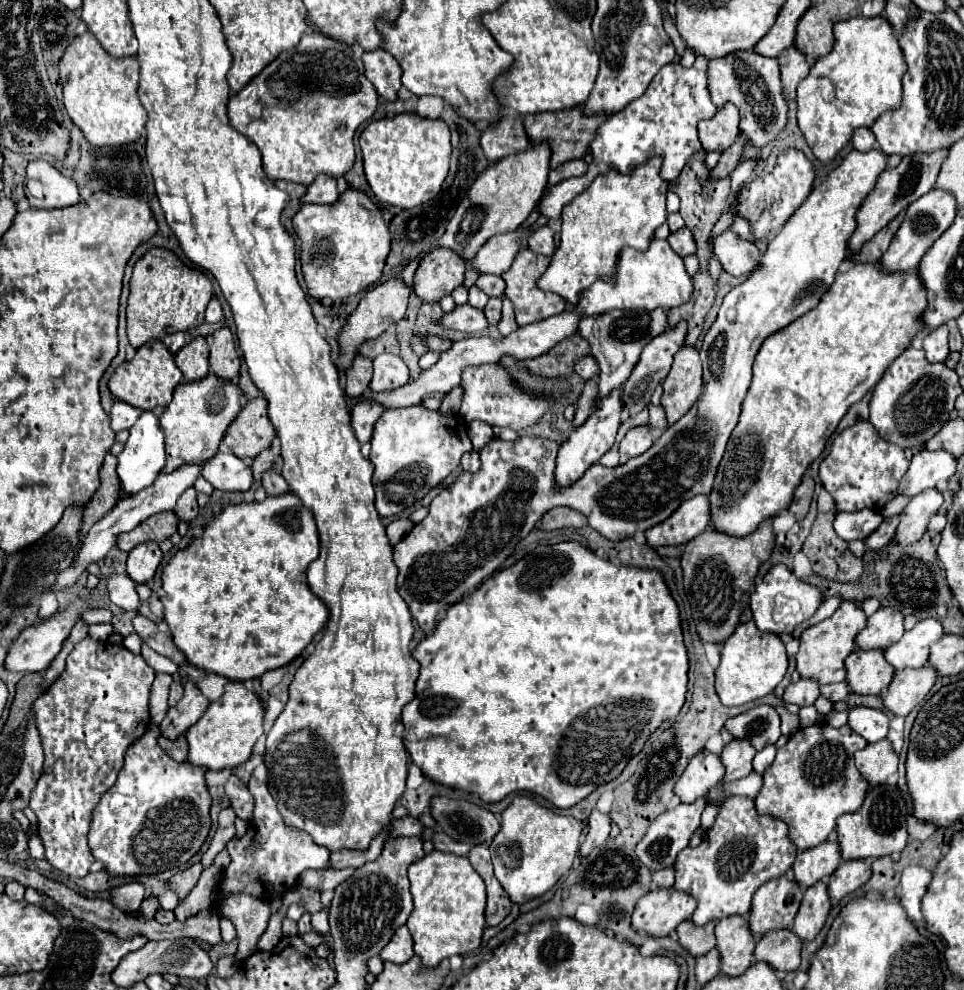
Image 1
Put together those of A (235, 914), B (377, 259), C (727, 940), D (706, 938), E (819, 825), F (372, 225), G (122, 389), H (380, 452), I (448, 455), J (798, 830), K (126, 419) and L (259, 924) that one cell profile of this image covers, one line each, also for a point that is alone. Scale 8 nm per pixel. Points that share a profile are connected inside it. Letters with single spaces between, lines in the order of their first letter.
A L
B F
C
D
E J
G
H I
K

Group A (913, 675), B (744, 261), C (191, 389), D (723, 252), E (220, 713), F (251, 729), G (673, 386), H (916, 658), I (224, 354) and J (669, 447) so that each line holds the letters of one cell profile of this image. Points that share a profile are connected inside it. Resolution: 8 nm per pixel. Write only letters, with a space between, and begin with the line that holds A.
A
B D
C
E F
G
H
I
J

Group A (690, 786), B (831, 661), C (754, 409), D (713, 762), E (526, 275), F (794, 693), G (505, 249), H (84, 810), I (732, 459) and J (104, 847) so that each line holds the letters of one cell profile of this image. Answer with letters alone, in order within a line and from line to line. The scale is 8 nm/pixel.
A D
B
C I
E
F
G
H
J

